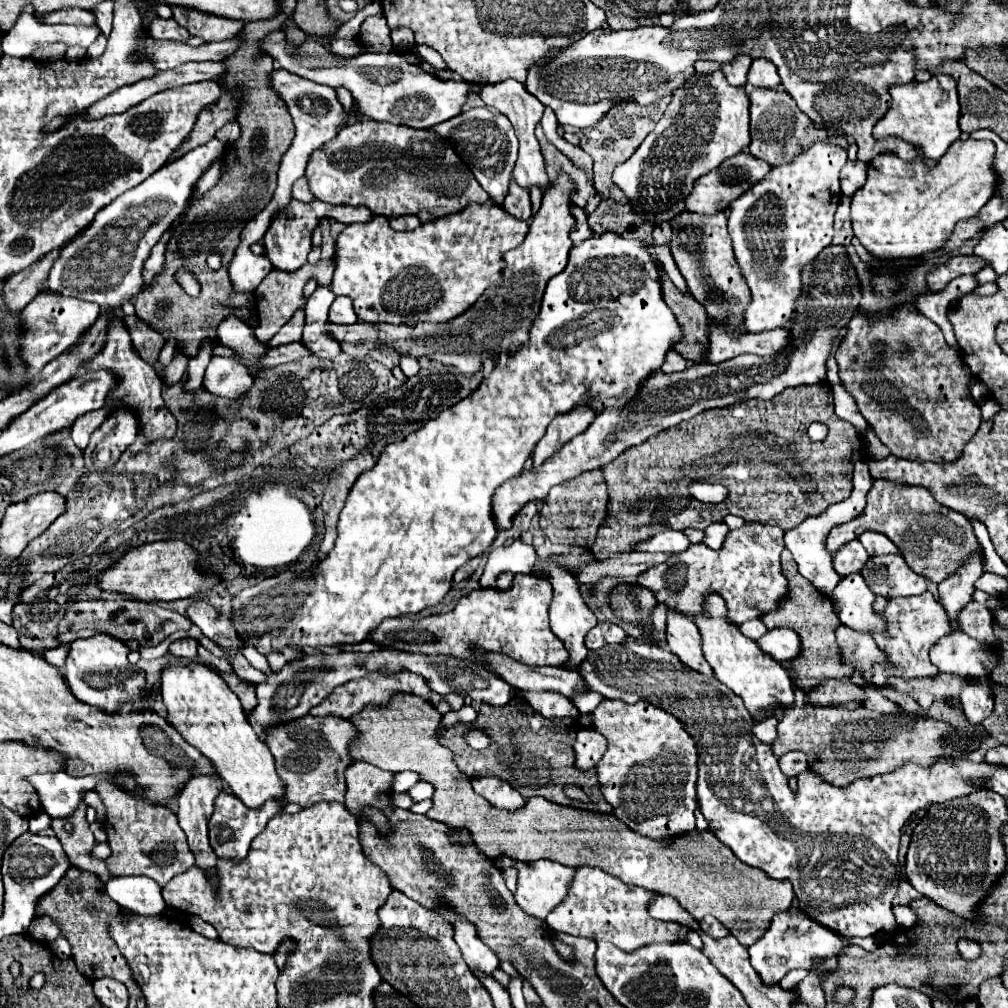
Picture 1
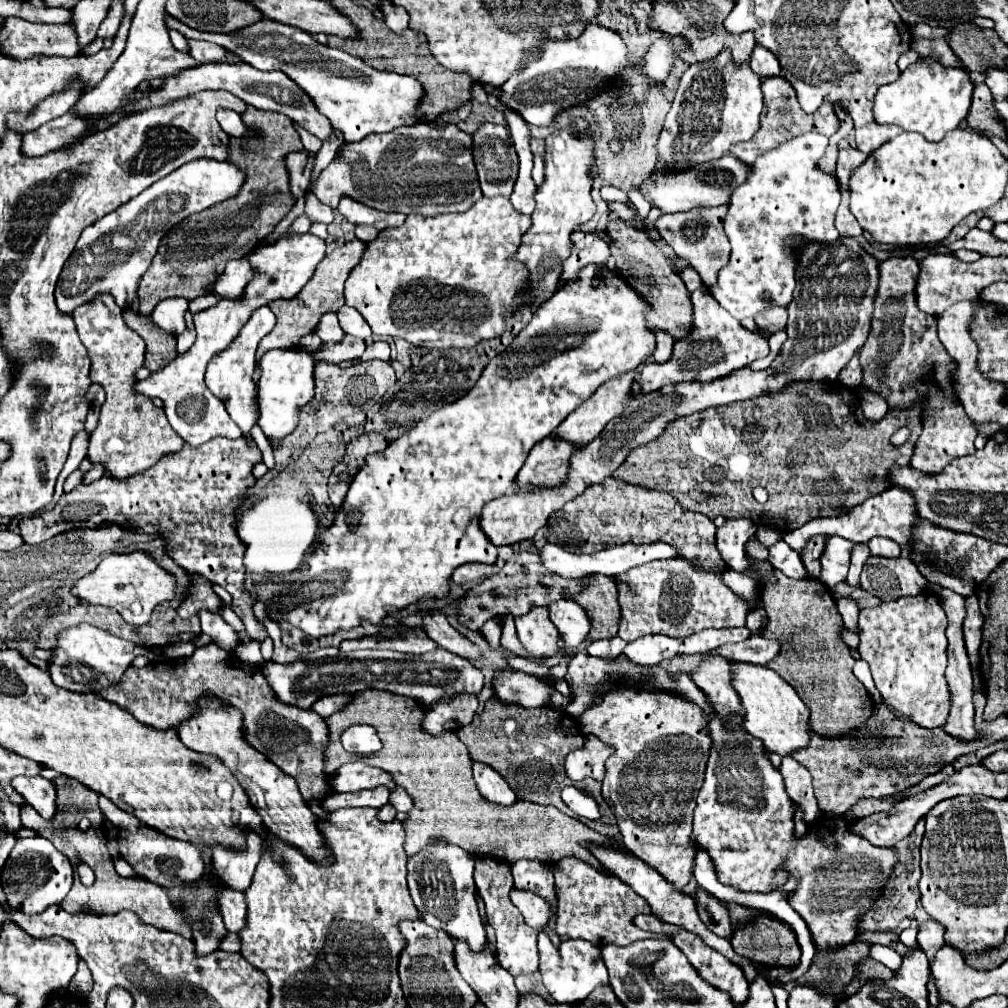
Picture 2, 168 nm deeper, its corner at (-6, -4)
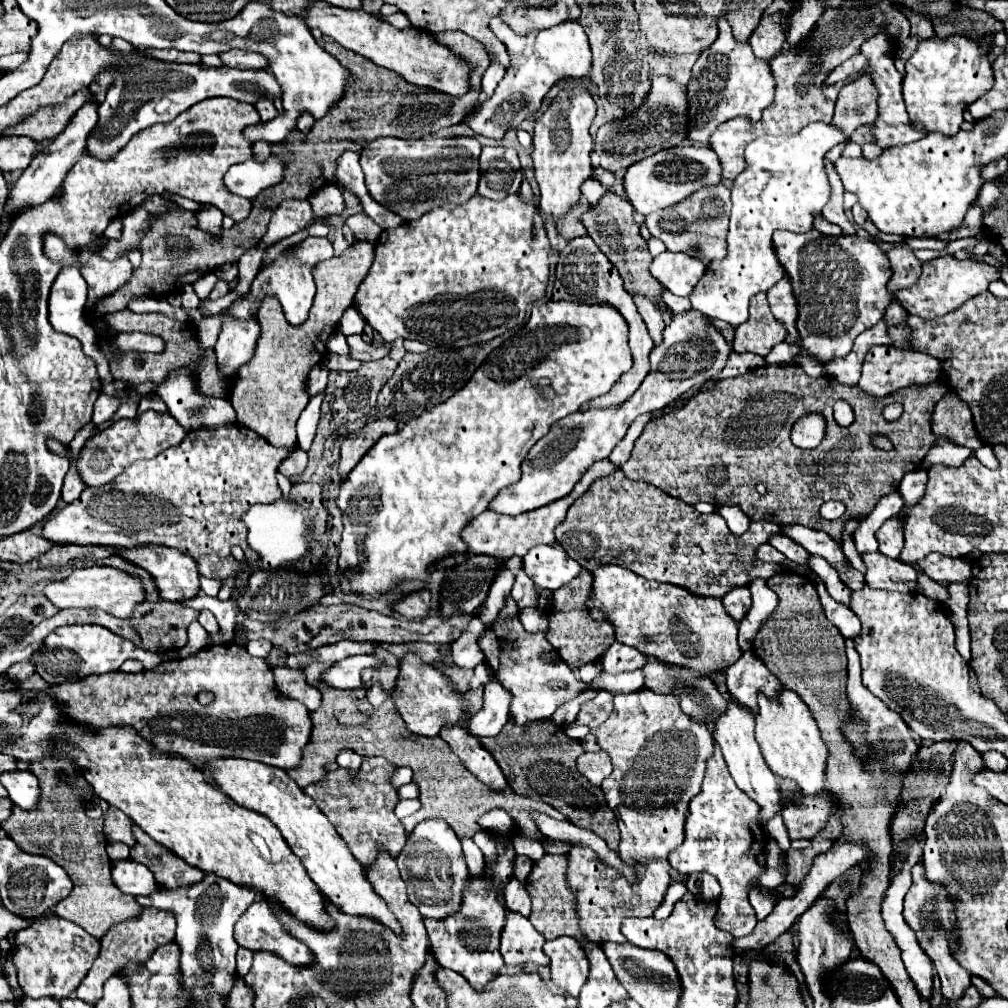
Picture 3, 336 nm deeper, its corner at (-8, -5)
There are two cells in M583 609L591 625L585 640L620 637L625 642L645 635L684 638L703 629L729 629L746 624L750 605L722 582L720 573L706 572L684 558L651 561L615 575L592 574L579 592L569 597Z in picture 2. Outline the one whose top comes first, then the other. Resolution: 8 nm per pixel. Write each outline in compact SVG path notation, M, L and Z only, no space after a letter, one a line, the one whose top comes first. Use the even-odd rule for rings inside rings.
M684 558L651 561L614 576L620 605L617 637L625 642L645 635L684 638L703 629L729 629L746 624L750 605L722 582L720 573L706 572Z
M602 574L587 576L579 592L569 600L582 608L589 619L591 627L585 640L594 642L617 636L621 613L613 577Z

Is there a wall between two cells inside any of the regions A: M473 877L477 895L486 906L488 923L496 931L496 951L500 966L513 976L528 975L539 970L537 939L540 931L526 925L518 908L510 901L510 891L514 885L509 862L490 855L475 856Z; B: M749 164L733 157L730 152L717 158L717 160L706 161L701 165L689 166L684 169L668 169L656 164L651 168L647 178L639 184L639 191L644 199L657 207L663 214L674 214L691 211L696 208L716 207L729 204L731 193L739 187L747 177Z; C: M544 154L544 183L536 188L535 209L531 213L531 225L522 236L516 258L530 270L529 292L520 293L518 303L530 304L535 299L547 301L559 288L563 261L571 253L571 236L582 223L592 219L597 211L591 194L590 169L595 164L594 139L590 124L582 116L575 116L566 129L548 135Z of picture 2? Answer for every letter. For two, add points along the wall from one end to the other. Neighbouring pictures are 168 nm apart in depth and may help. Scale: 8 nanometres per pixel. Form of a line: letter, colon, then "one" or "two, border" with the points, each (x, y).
A: one
B: one
C: one

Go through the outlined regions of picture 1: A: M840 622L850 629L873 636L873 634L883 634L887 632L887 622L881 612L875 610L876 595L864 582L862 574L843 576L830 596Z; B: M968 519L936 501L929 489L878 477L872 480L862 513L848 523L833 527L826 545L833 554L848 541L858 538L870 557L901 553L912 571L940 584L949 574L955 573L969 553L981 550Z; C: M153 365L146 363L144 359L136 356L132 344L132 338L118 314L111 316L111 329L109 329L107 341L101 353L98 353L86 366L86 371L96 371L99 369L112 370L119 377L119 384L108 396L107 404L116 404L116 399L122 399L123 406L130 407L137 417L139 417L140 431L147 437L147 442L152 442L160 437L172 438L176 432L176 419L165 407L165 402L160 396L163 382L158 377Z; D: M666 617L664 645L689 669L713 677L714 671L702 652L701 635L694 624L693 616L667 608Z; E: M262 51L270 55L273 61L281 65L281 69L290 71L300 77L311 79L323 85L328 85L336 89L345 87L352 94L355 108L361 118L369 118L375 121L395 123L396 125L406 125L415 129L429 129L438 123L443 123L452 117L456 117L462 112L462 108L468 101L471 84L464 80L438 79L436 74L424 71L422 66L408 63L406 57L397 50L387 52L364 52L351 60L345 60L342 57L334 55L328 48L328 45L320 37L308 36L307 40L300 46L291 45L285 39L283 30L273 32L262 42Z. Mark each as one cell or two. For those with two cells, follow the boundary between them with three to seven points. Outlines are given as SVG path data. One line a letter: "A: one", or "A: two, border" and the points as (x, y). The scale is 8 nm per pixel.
A: one
B: two, border (857, 537), (864, 530), (883, 532), (897, 546), (899, 552)
C: one
D: one
E: one

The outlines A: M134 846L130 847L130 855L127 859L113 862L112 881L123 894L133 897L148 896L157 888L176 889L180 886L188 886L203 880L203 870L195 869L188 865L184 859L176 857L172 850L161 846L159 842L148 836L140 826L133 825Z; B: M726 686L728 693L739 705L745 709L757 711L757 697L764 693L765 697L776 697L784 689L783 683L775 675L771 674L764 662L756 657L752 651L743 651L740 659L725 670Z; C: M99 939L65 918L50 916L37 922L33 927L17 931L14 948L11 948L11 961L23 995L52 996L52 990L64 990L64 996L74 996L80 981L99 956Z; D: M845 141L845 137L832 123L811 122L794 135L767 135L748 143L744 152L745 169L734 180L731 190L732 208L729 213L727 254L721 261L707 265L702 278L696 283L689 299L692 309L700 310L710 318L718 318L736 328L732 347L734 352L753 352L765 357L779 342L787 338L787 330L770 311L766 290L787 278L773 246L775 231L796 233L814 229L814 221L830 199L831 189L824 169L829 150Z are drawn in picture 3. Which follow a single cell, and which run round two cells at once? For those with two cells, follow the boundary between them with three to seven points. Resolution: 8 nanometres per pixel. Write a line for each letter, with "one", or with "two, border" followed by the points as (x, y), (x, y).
A: two, border (128, 858), (143, 863), (159, 886)
B: one
C: one
D: two, border (765, 290), (761, 289), (749, 299), (748, 317), (735, 327)

